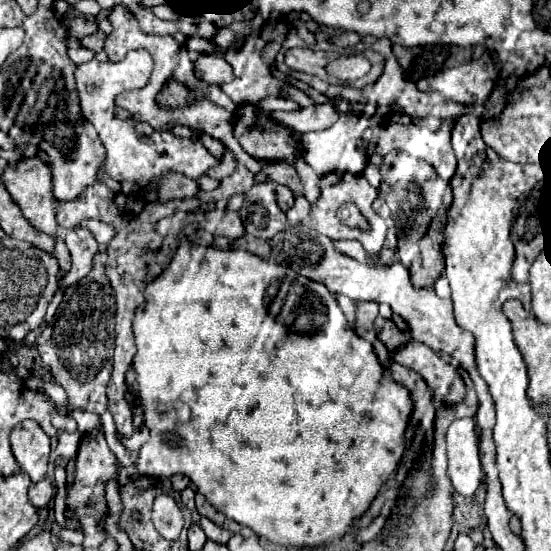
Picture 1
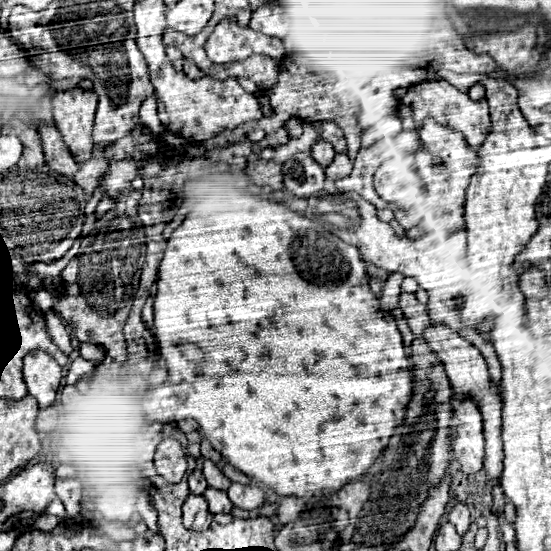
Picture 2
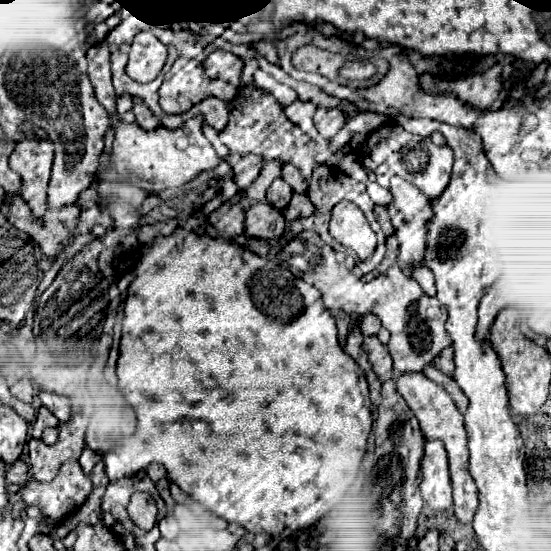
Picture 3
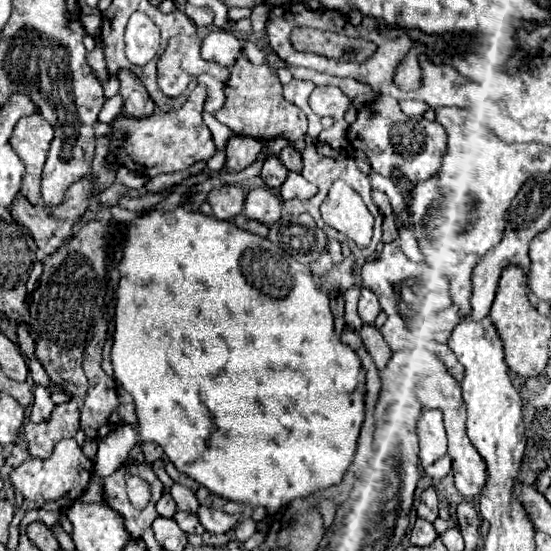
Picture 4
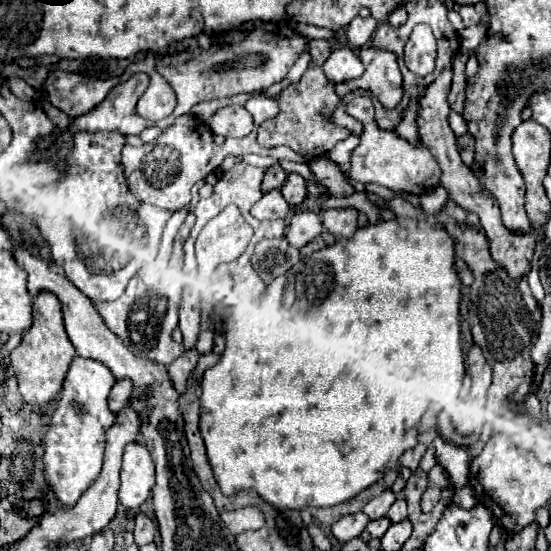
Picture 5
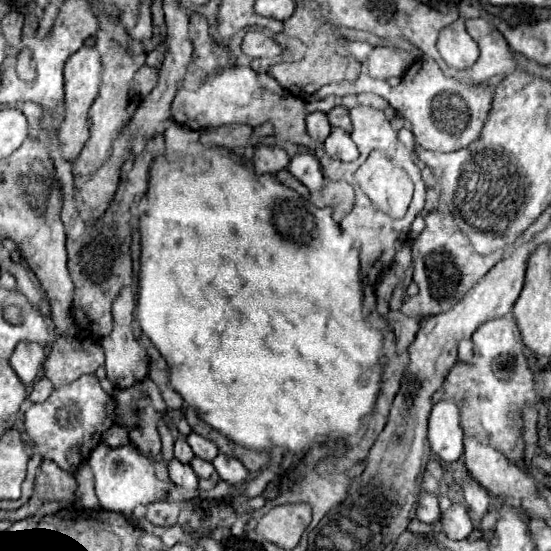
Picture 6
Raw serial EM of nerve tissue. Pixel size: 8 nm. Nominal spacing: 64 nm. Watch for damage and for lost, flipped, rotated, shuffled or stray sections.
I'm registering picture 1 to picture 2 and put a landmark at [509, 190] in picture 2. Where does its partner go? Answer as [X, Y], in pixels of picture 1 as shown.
[480, 221]

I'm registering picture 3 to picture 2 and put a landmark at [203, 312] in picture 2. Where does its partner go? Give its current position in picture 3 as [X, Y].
[168, 359]

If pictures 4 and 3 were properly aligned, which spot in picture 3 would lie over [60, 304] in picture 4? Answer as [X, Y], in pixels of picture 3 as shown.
[63, 322]

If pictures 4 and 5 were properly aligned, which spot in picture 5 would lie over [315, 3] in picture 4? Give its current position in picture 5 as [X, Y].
[246, 25]

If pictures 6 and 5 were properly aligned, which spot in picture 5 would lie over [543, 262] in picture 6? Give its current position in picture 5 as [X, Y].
[46, 305]

